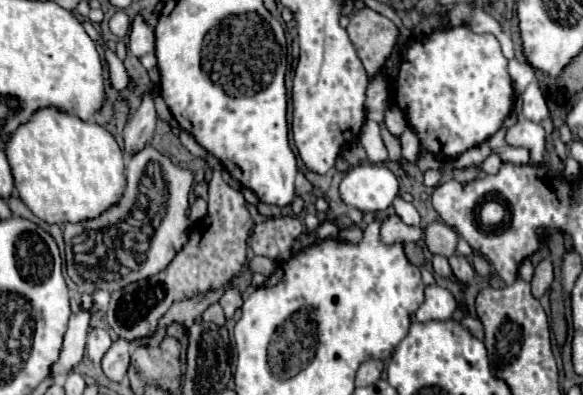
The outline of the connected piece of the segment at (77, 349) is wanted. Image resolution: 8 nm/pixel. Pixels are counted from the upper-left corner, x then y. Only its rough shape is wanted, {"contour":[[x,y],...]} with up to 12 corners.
{"contour":[[90,314],[70,316],[52,376],[68,374],[82,360]]}

